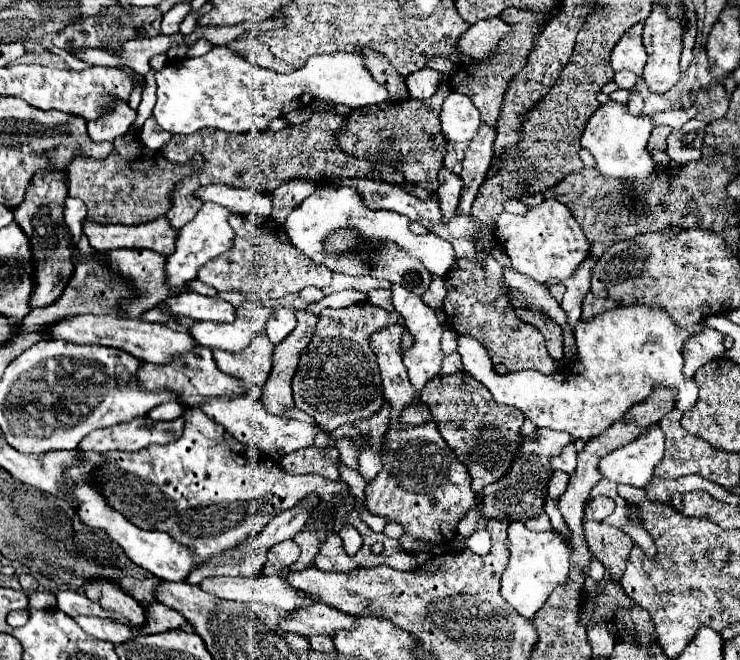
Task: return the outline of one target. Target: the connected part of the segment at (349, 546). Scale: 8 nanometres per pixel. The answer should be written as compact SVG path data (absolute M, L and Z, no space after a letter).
M344 527L344 529L340 529L340 535L342 541L344 541L344 551L354 551L354 548L357 548L360 543L362 543L362 537L360 537L360 533L356 531L356 529L352 529L352 527Z

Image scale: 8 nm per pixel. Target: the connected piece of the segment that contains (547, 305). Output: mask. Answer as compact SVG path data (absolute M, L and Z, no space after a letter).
M514 267L502 269L502 281L506 285L506 291L510 293L510 301L512 301L514 309L528 307L532 311L540 311L546 317L554 319L562 327L562 331L564 331L564 357L578 361L576 341L574 341L572 327L568 323L568 317L562 311L562 307L552 299L552 295L548 293L548 287L536 283L532 277L526 277L526 275L514 271Z

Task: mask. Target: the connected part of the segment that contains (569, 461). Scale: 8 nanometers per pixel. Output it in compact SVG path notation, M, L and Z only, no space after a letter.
M574 443L566 445L566 447L562 449L562 453L560 453L558 457L554 457L554 461L550 461L550 465L552 465L554 469L564 471L564 473L572 473L574 467L576 467L576 447L574 447Z

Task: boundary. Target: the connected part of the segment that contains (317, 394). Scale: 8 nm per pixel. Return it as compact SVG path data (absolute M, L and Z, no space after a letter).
M366 301L346 309L324 309L310 345L300 355L300 365L292 381L294 405L312 415L328 433L338 429L342 423L354 423L378 413L382 409L382 383L368 337L376 329L396 321L402 321L400 313L388 313Z

